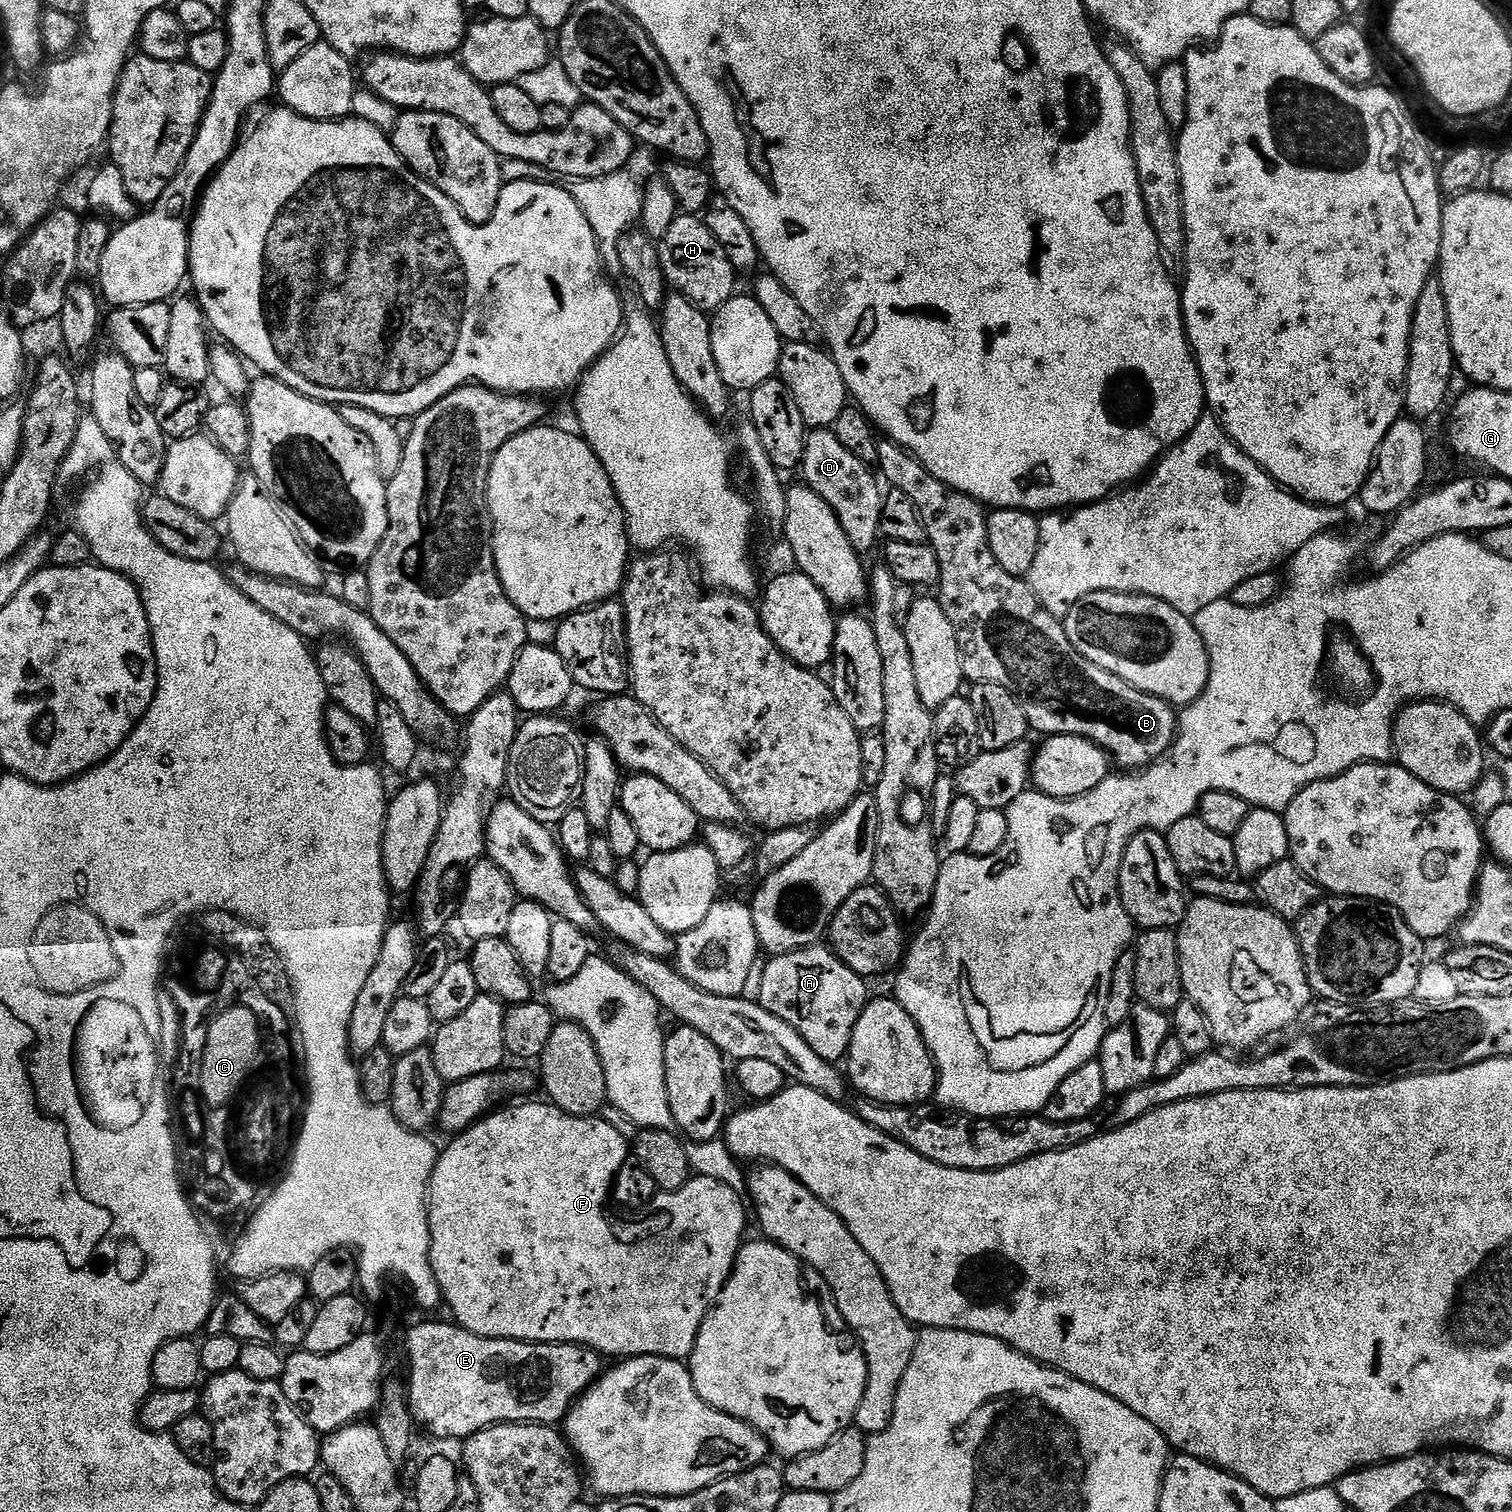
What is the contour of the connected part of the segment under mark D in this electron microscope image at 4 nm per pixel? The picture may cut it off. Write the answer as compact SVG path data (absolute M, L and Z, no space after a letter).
M818 428L809 431L804 441L803 472L803 483L812 488L814 494L830 506L830 510L834 510L834 518L838 518L838 526L842 526L846 538L850 538L850 546L854 546L856 552L867 554L876 540L881 539L880 519L885 498L885 493L880 492L881 481L874 475L873 469L864 464L862 458L854 458L854 454L838 442L831 430Z

